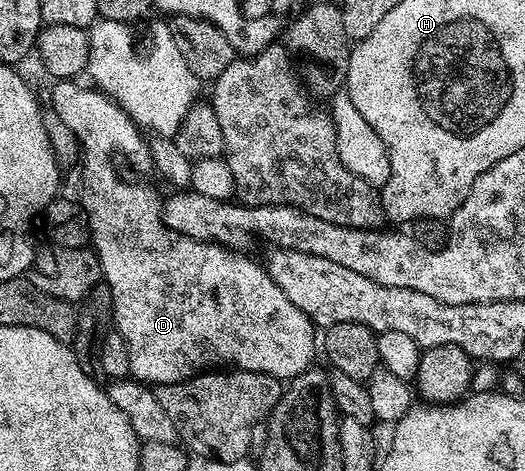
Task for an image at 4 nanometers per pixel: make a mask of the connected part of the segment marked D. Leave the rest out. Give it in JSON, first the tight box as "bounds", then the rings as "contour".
{"bounds":[53,81,315,385],"contour":[[[61,81],[56,84],[57,88],[53,91],[53,107],[57,110],[57,115],[62,124],[68,127],[70,131],[73,132],[77,137],[77,141],[80,147],[80,155],[79,155],[79,164],[81,163],[81,195],[79,194],[79,202],[81,208],[89,214],[89,234],[91,236],[91,247],[92,250],[97,252],[97,260],[99,261],[99,265],[101,266],[101,274],[103,276],[103,283],[109,287],[111,297],[113,298],[113,314],[112,314],[112,322],[115,324],[115,330],[119,332],[120,335],[124,337],[127,341],[127,353],[129,354],[129,360],[131,361],[131,376],[138,383],[148,384],[148,385],[160,385],[162,383],[182,383],[184,379],[191,379],[195,375],[202,374],[203,369],[221,369],[221,368],[229,368],[236,369],[238,371],[254,371],[255,373],[267,373],[271,377],[275,377],[276,379],[280,379],[282,381],[288,381],[290,379],[294,379],[296,375],[302,375],[307,370],[310,370],[311,364],[309,363],[313,359],[313,334],[315,334],[315,328],[313,326],[313,322],[303,314],[298,307],[295,305],[291,305],[291,301],[287,297],[287,293],[283,293],[283,289],[279,289],[279,285],[275,285],[275,281],[270,277],[268,270],[264,266],[261,267],[257,263],[252,263],[251,260],[245,259],[249,257],[244,257],[242,254],[239,254],[236,251],[230,251],[221,246],[219,243],[197,243],[191,237],[187,237],[186,235],[178,235],[177,232],[172,231],[170,227],[165,224],[165,216],[163,214],[163,195],[160,195],[159,192],[156,191],[153,187],[148,187],[145,183],[124,183],[121,180],[121,175],[117,172],[117,167],[113,164],[113,158],[116,155],[137,155],[146,150],[147,143],[144,139],[141,140],[141,134],[143,134],[142,128],[139,127],[136,123],[134,123],[133,119],[120,107],[115,100],[112,99],[110,95],[106,95],[105,92],[97,90],[96,86],[88,85],[89,87],[80,87],[80,82],[77,81]]]}

